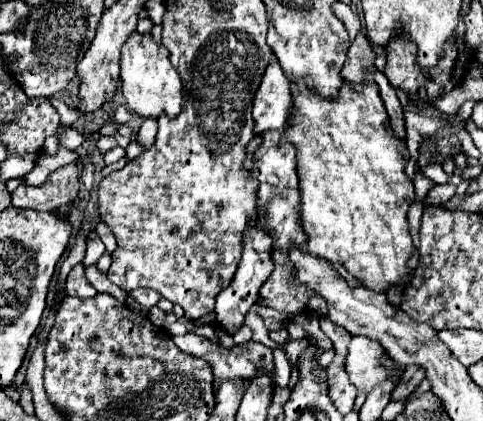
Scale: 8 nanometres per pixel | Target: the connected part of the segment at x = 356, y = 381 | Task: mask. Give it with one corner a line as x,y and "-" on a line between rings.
357,335
349,343
349,353
345,359
345,371
355,387
363,387
365,391
371,391
375,385
391,379
395,385
401,379
401,371
387,371
379,365
381,357
387,351
381,347
379,341
373,341
369,337

